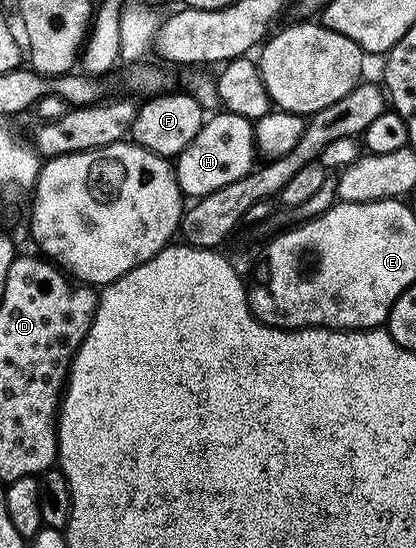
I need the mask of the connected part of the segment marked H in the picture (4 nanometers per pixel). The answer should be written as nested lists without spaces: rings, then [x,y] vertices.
[[[225,109],[214,114],[218,113],[203,122],[200,133],[192,137],[188,149],[176,156],[174,176],[178,178],[178,187],[183,196],[197,197],[216,193],[216,189],[224,189],[224,185],[240,181],[240,177],[247,175],[256,166],[253,122]]]

